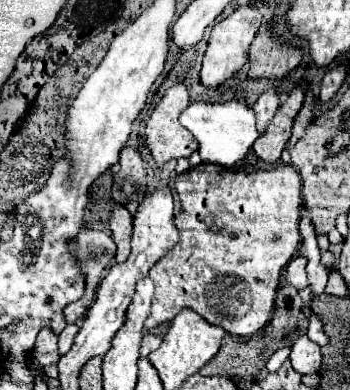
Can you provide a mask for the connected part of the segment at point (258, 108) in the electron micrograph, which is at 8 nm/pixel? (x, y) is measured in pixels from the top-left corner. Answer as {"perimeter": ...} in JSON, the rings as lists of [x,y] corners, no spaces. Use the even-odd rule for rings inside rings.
{"perimeter":[[[271,87],[271,89],[267,89],[265,93],[259,95],[259,99],[257,99],[255,107],[253,107],[255,115],[257,115],[257,129],[259,129],[259,133],[263,133],[267,129],[267,125],[273,119],[277,107],[279,107],[279,91],[277,89]]]}

